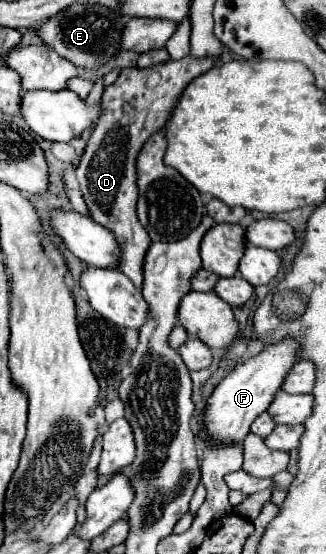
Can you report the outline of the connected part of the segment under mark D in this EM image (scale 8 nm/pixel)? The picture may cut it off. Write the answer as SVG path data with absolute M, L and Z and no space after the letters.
M185 57L179 61L167 61L151 69L123 69L113 85L103 93L105 113L97 123L85 153L75 169L77 181L83 191L83 199L91 209L93 221L111 229L123 249L119 269L141 289L141 261L151 239L137 219L137 155L143 143L157 133L171 117L181 93L201 73L213 67L213 59Z

